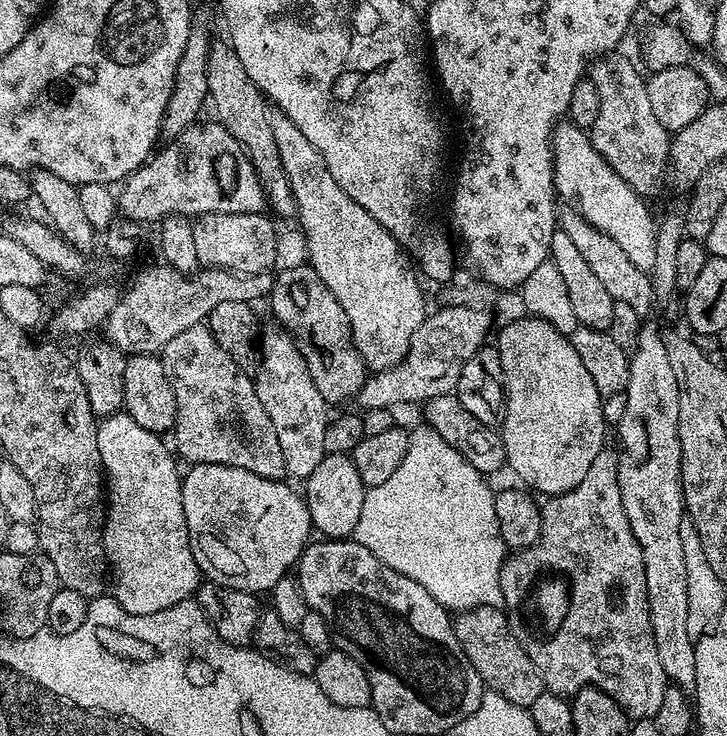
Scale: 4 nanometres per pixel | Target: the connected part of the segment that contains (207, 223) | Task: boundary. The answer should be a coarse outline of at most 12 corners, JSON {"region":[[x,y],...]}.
{"region":[[195,217],[201,265],[259,276],[276,260],[273,217]]}

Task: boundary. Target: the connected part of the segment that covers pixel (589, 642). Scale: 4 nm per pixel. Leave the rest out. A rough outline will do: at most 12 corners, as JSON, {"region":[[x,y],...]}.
{"region":[[617,453],[543,501],[544,546],[590,586],[534,624],[545,689],[600,688],[655,718],[654,646],[642,546]]}

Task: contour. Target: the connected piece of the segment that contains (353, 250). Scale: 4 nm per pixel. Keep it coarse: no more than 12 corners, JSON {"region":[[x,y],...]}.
{"region":[[269,115],[308,243],[372,370],[426,315],[401,244]]}

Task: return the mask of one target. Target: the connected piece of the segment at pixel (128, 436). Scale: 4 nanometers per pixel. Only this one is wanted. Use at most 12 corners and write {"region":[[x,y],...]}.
{"region":[[96,425],[104,558],[124,612],[195,597],[173,449]]}

